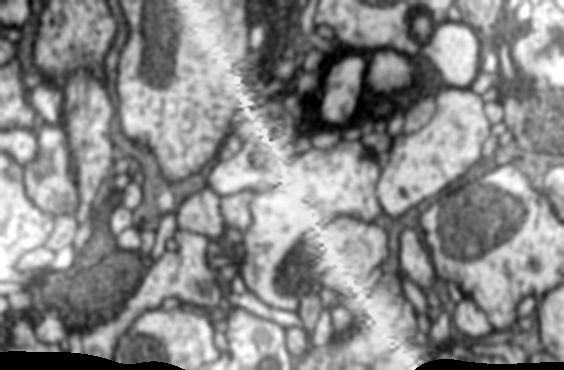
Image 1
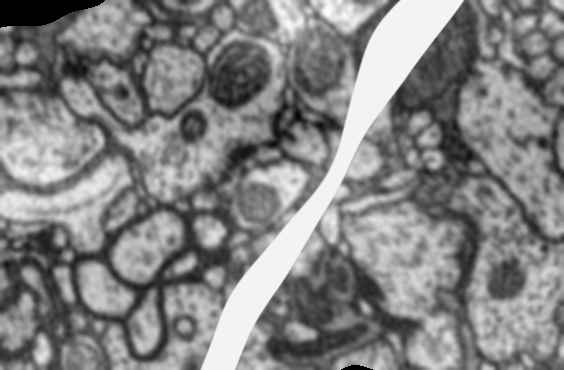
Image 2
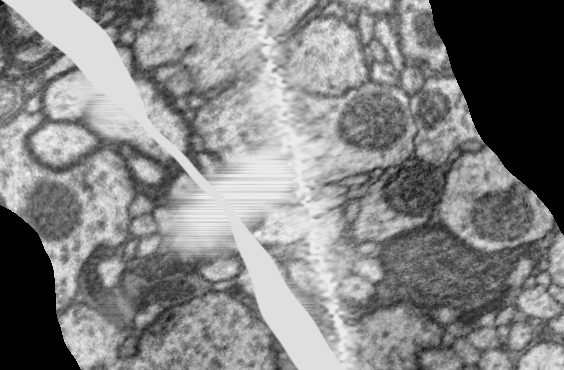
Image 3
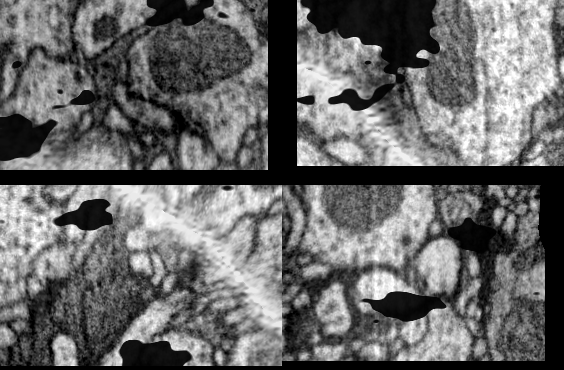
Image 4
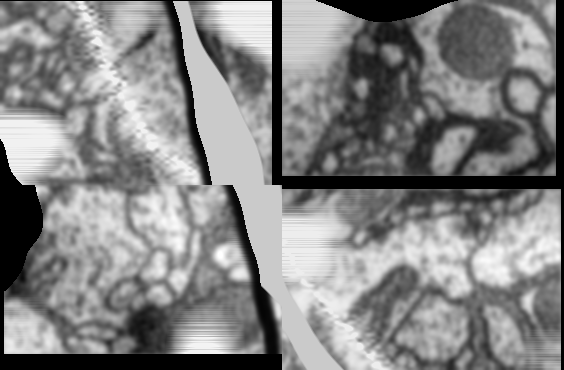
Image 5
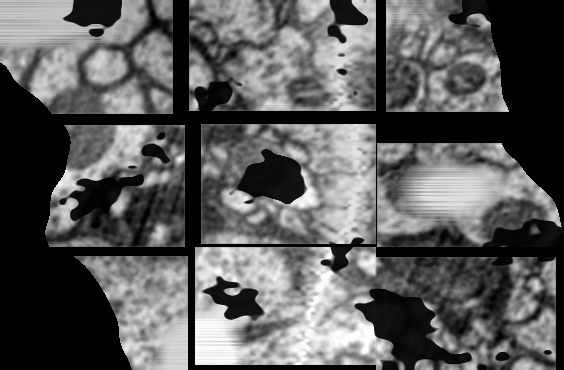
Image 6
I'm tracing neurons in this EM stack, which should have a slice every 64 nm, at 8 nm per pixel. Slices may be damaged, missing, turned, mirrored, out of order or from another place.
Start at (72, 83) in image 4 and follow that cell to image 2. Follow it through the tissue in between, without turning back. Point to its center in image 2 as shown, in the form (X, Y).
(171, 78)

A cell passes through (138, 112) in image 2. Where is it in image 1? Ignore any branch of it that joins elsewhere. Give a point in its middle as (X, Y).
(413, 259)

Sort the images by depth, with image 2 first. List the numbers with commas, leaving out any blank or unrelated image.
2, 3, 6, 5, 1, 4

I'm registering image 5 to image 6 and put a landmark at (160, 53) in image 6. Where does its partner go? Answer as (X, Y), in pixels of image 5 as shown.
(517, 152)

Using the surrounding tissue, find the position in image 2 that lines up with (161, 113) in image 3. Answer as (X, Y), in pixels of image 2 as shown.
(149, 233)

